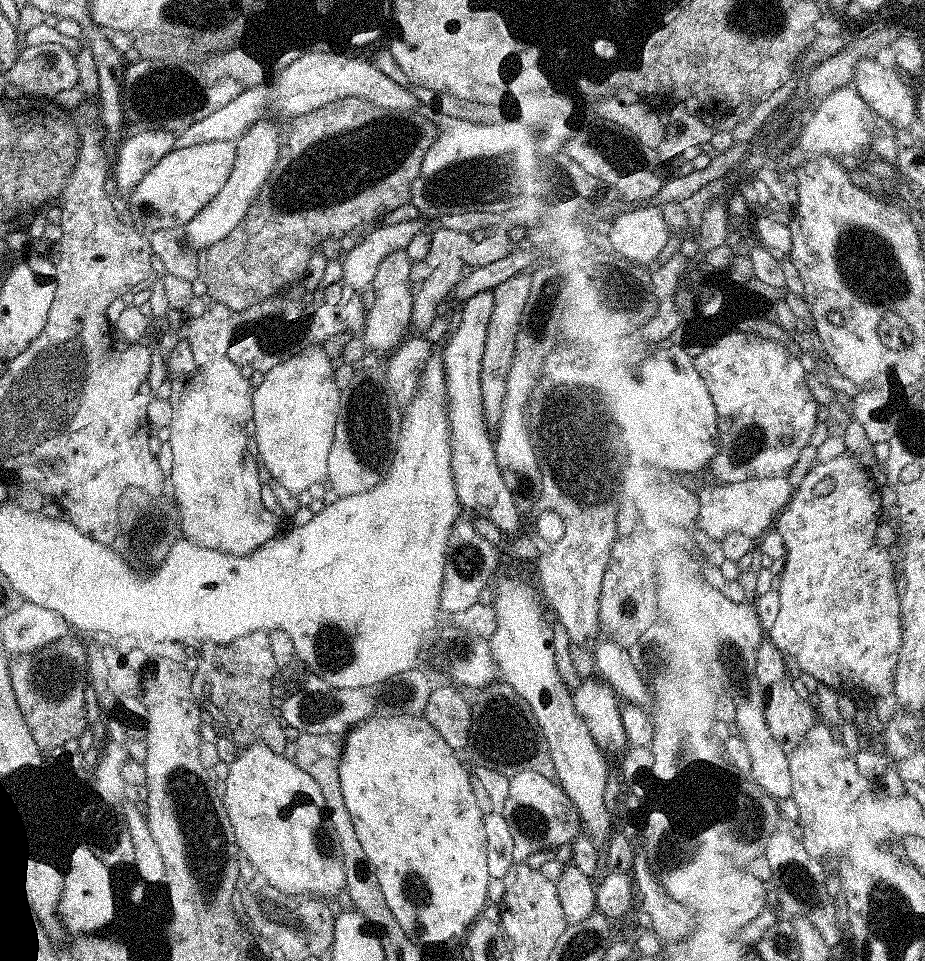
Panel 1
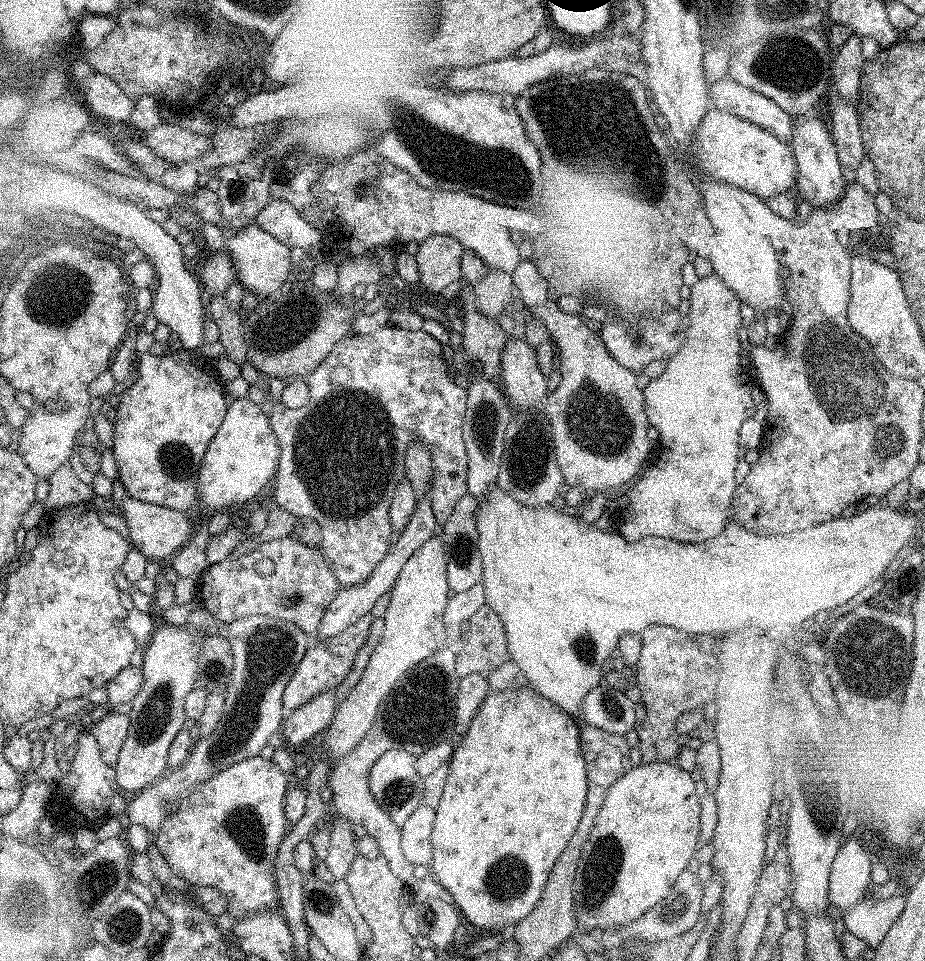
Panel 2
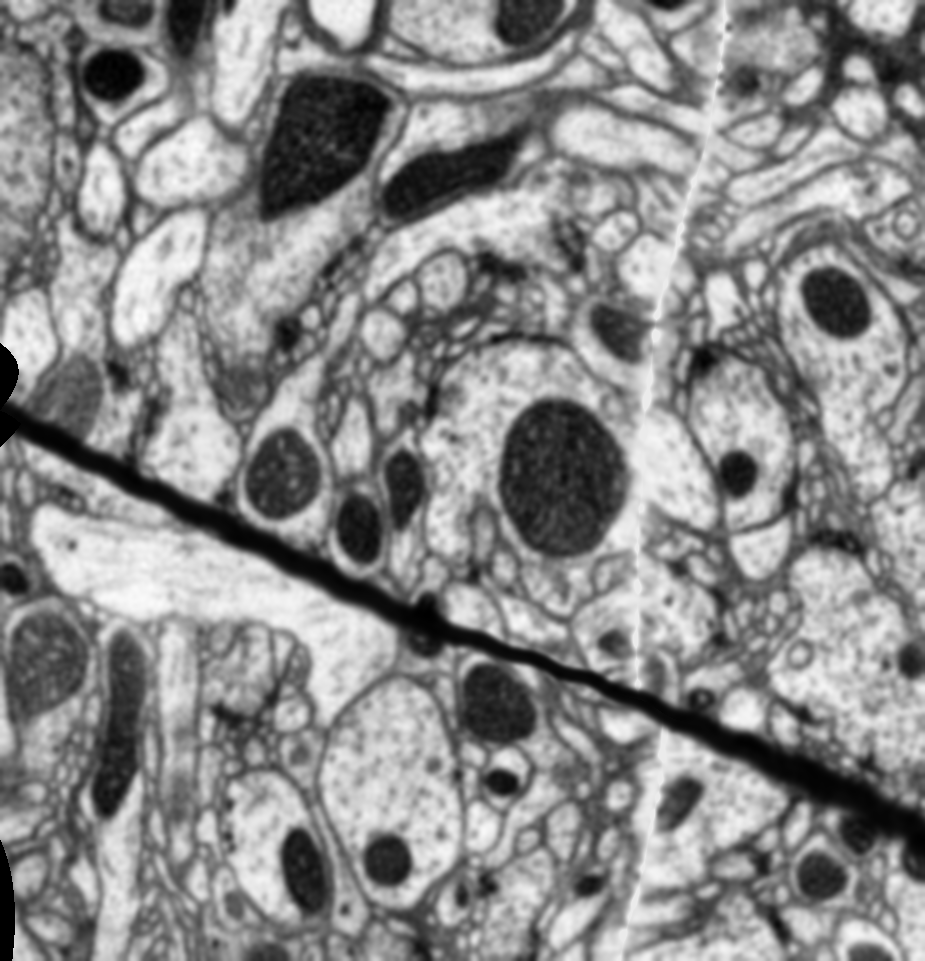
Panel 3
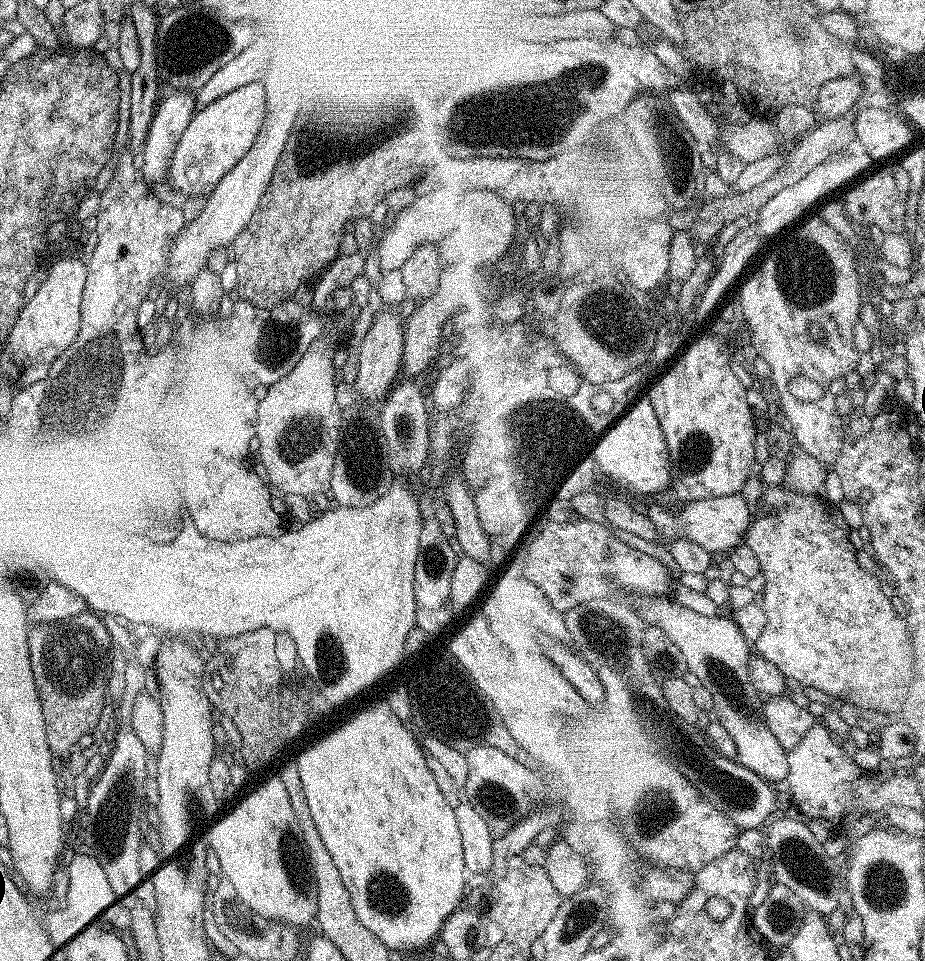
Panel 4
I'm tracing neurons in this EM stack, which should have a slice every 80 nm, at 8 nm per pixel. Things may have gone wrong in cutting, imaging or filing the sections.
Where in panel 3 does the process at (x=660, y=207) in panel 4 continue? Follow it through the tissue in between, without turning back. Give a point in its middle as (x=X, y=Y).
(x=619, y=228)

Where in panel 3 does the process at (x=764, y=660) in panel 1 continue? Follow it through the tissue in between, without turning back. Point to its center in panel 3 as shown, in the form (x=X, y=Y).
(x=786, y=727)

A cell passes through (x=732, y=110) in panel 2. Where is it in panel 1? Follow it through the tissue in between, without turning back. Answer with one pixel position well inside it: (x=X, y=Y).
(x=315, y=80)

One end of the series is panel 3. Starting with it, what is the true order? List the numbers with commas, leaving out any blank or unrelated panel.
3, 2, 4, 1

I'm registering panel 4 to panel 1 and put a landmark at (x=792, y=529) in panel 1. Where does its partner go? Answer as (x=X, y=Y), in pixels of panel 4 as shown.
(x=762, y=550)

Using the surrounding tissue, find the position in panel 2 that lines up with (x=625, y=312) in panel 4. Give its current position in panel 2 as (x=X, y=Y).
(x=284, y=310)

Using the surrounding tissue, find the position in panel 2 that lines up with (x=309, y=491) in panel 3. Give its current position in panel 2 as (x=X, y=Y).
(x=573, y=433)

